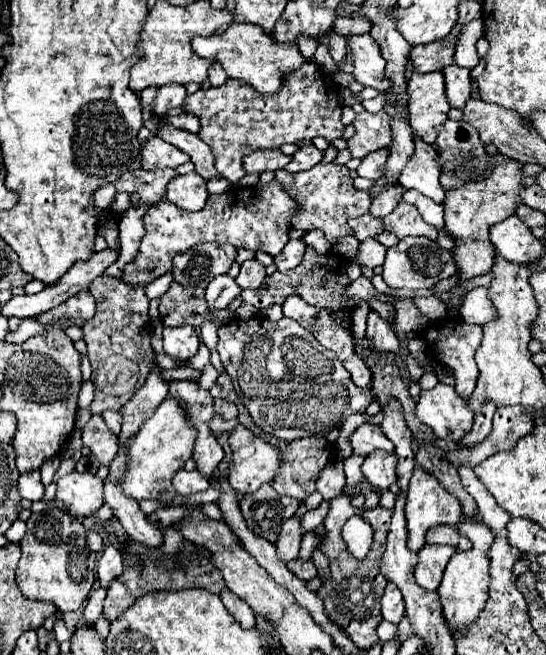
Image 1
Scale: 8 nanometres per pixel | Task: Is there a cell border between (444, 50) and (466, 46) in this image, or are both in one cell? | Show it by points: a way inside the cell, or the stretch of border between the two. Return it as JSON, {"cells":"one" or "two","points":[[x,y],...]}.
{"cells":"two","points":[[455,63],[454,54],[456,42],[458,41],[458,36],[461,34],[462,28],[466,24],[469,24],[472,20]]}

